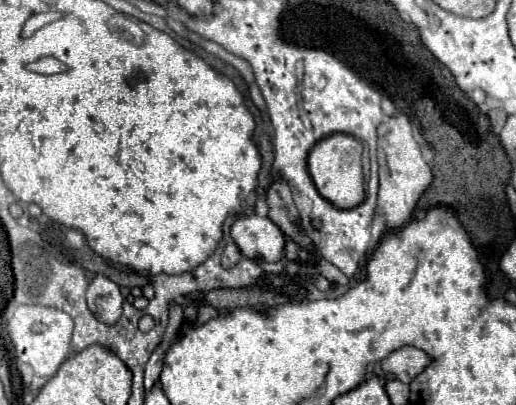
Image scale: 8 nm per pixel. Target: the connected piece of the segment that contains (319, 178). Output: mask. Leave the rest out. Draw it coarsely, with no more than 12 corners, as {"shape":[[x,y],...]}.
{"shape":[[335,133],[309,155],[317,191],[335,207],[363,201],[361,143]]}

